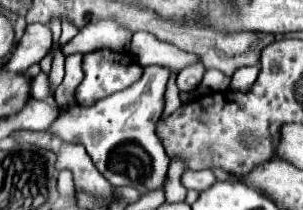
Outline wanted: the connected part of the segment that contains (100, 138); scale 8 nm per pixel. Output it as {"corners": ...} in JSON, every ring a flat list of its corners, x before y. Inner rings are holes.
{"corners":[[143,67,139,81,121,93,99,99,95,107,63,107,47,133,51,137,59,137,61,141,83,143,95,167,105,175,109,183,117,187,129,185,141,193,157,189,161,187,169,167,165,147,155,133,159,117,163,113,163,93,169,77,171,69,167,67]]}

